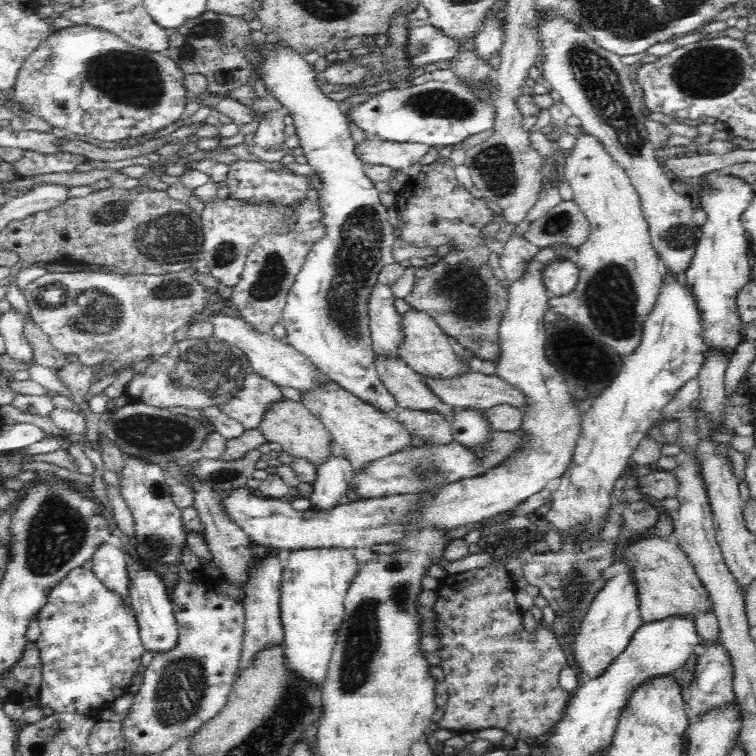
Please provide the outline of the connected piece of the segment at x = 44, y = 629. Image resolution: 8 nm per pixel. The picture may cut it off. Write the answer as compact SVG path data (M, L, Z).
M77 566L70 570L70 572L64 576L64 579L57 586L52 588L46 604L40 608L35 619L38 620L38 624L41 628L40 637L35 642L40 649L42 673L41 687L39 688L38 694L39 699L37 702L40 710L44 710L44 708L52 708L53 712L56 713L66 712L70 714L97 717L102 710L112 707L112 704L119 696L129 692L131 676L134 675L134 672L136 672L136 669L141 664L141 658L146 649L140 638L139 624L137 623L137 618L131 607L131 603L129 603L129 598L127 598L127 596L119 596L117 592L111 590L111 588L107 588L106 584L102 583L101 580L97 578L96 574L94 574L93 569L86 570L86 568L82 568L82 566Z

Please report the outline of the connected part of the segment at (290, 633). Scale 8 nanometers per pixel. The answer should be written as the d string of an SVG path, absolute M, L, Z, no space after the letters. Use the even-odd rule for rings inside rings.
M306 547L293 550L288 556L288 564L283 569L281 582L280 616L284 627L284 656L286 667L300 677L306 677L314 685L322 686L321 682L327 673L327 662L335 643L335 634L343 621L343 602L350 588L359 562L354 558L354 549L342 547Z

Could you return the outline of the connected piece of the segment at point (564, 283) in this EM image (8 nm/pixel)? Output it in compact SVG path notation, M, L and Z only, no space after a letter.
M552 259L539 270L539 278L553 296L562 296L574 290L579 279L577 264L570 259Z

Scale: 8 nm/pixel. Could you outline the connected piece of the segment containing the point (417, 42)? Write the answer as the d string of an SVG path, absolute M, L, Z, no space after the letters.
M430 23L414 28L409 35L410 55L412 56L412 70L424 67L431 62L454 60L465 48L459 38L447 36L445 32L431 26Z

